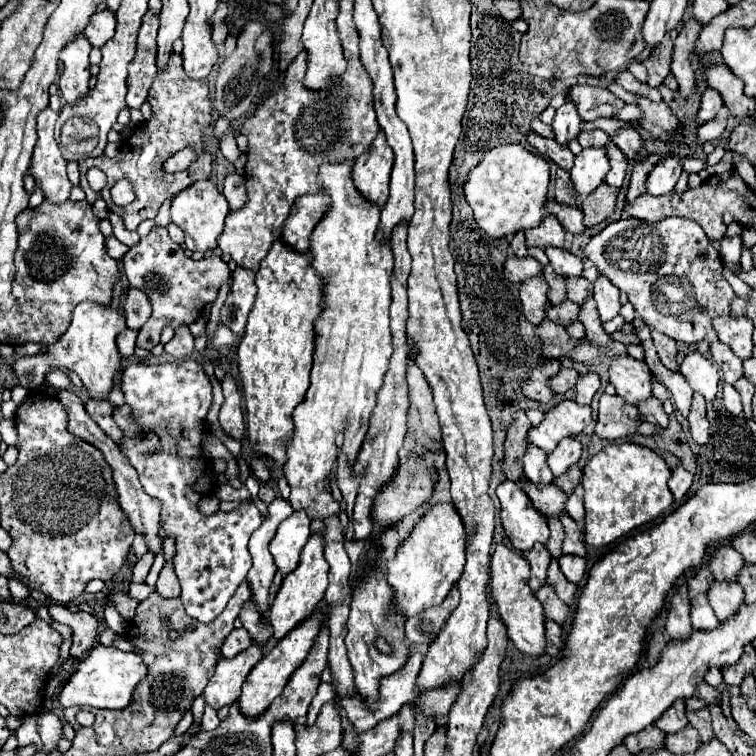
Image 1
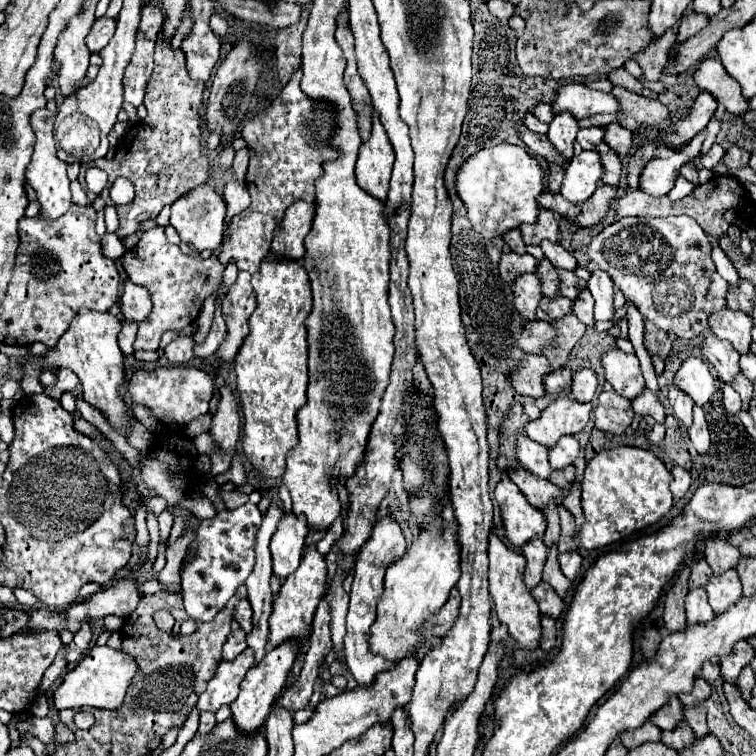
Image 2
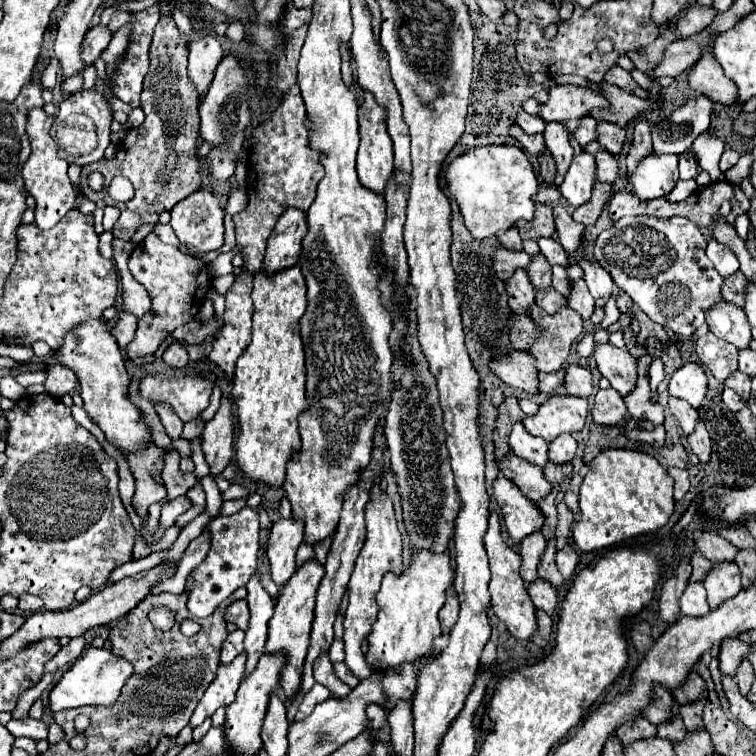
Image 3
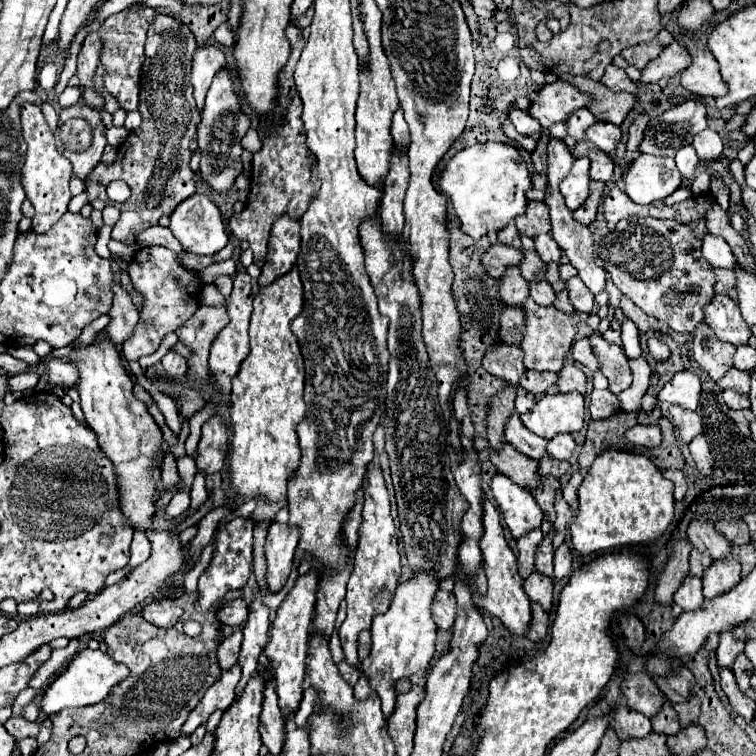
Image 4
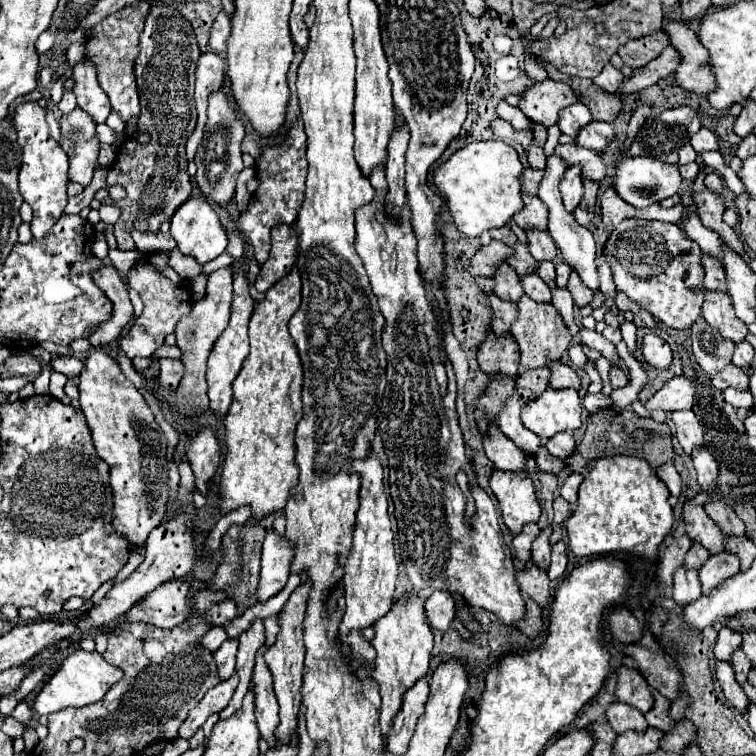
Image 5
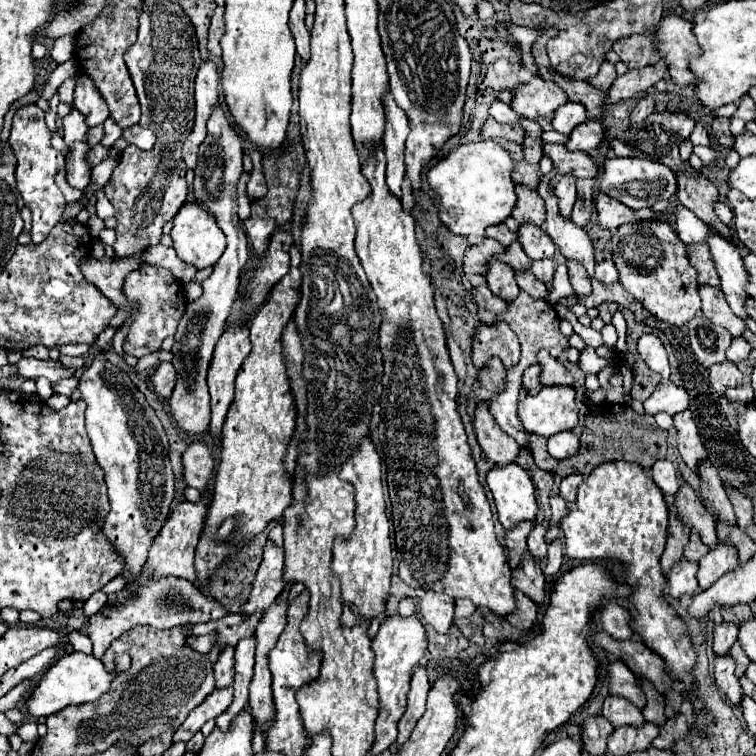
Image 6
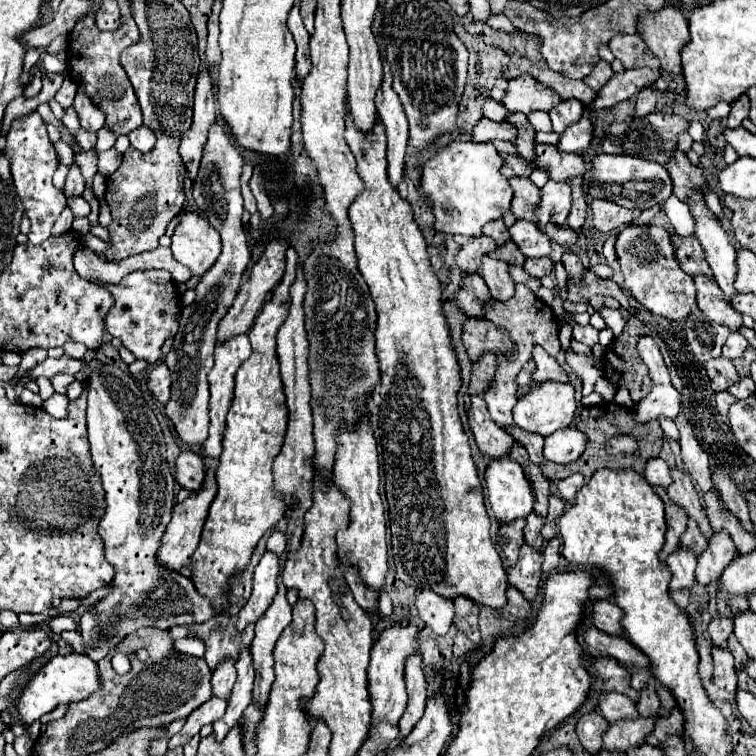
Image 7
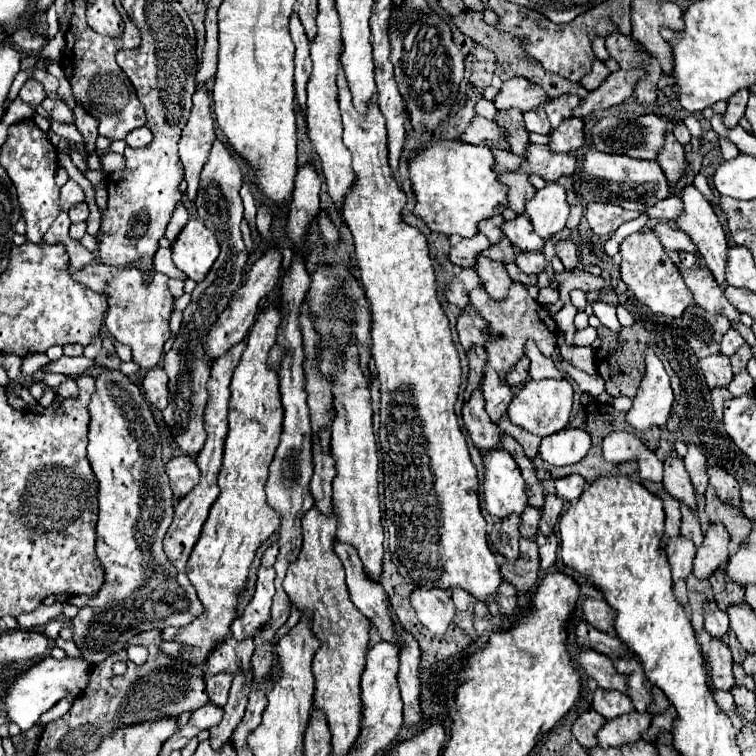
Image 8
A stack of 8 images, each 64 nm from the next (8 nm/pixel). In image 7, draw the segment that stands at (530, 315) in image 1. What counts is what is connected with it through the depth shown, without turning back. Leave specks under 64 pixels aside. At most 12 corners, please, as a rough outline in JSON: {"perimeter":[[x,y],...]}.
{"perimeter":[[482,258],[482,278],[494,300],[514,296],[508,264]]}

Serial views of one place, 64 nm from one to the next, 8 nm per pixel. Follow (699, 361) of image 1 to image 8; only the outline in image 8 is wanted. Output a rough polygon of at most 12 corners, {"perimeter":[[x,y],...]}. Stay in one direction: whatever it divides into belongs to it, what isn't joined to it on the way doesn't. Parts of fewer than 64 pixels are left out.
{"perimeter":[[646,370],[626,414],[636,430],[664,428],[674,392],[664,370]]}

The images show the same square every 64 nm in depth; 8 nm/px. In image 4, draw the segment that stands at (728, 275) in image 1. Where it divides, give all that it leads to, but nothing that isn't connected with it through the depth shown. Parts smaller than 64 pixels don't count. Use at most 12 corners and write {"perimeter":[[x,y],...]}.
{"perimeter":[[712,234],[702,236],[702,254],[714,268],[734,270],[730,246]]}

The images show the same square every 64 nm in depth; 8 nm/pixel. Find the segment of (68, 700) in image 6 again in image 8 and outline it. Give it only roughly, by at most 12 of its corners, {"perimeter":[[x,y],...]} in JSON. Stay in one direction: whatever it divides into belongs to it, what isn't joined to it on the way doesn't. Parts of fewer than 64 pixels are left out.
{"perimeter":[[48,656],[14,678],[6,714],[26,732],[90,682],[84,658]]}

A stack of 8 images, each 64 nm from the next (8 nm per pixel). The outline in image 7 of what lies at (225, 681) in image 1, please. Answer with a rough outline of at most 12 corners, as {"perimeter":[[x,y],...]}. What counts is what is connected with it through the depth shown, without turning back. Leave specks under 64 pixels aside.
{"perimeter":[[212,696],[188,716],[168,748],[184,744],[204,724],[224,716],[228,698]]}

